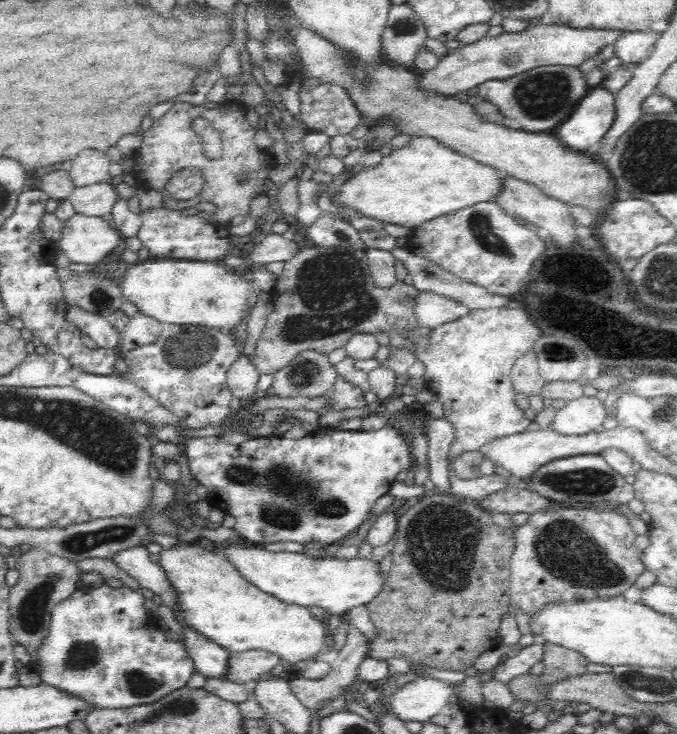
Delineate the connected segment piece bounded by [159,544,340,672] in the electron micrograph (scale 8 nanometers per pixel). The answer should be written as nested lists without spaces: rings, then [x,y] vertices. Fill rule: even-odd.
[[[178,544],[160,554],[159,565],[165,570],[172,586],[178,593],[178,607],[185,622],[203,636],[221,646],[228,653],[241,653],[247,650],[262,650],[278,655],[289,671],[296,671],[298,664],[315,660],[315,657],[336,649],[334,640],[329,638],[322,621],[313,618],[308,608],[288,604],[275,596],[262,592],[239,573],[239,570],[217,549],[206,551],[200,547]]]

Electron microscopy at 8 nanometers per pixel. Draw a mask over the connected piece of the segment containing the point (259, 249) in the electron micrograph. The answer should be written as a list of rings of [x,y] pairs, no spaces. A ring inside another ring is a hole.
[[[266,232],[265,237],[256,243],[253,250],[243,254],[248,263],[270,264],[290,260],[298,252],[296,242],[284,239],[281,234]]]

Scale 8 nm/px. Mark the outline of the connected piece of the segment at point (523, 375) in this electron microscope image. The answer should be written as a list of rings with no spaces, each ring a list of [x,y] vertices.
[[[533,349],[517,359],[511,369],[511,381],[516,393],[520,396],[529,397],[541,393],[546,383],[541,378]]]

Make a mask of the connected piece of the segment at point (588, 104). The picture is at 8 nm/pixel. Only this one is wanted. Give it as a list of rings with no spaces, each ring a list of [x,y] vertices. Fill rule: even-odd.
[[[594,86],[556,129],[556,138],[568,149],[594,151],[616,118],[615,93]]]

